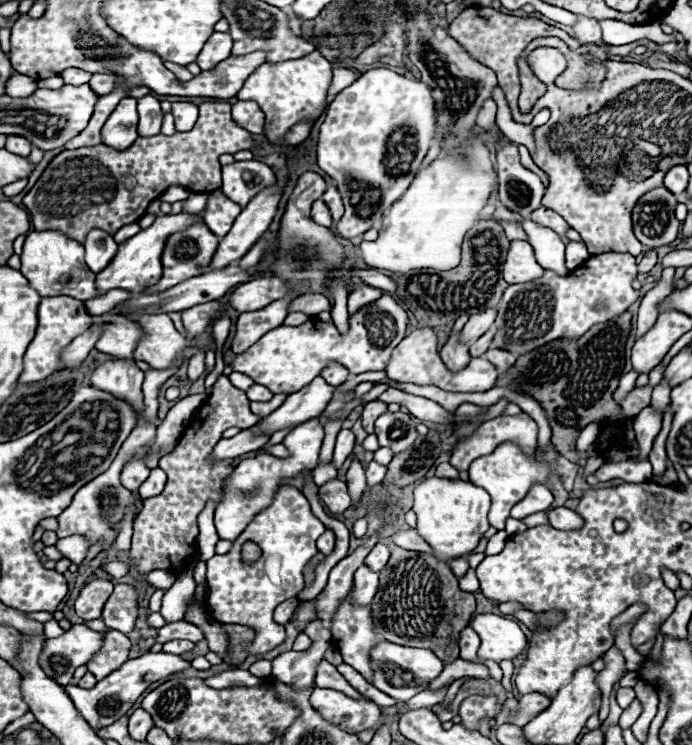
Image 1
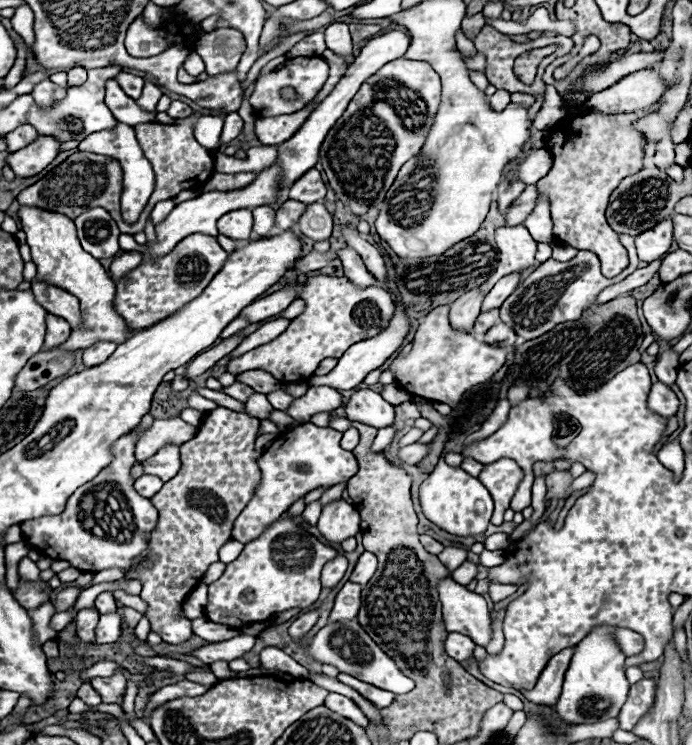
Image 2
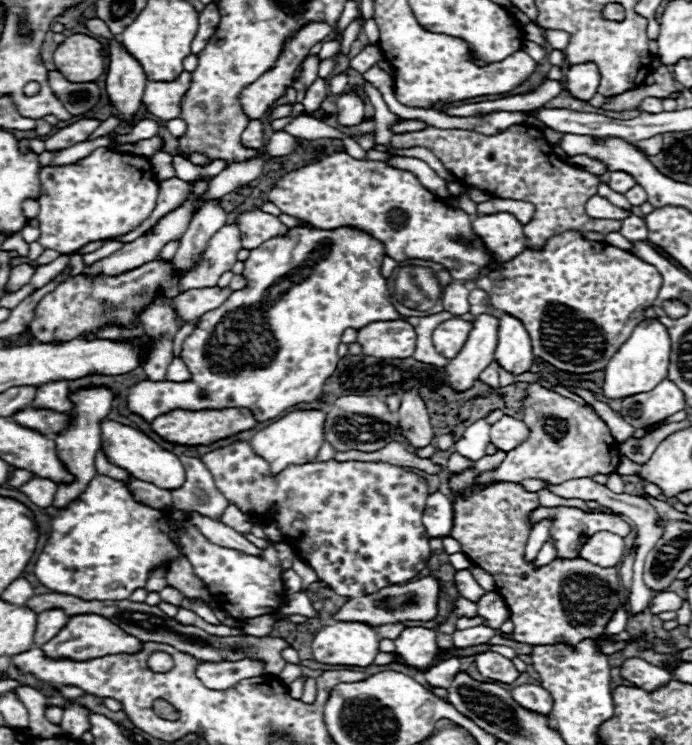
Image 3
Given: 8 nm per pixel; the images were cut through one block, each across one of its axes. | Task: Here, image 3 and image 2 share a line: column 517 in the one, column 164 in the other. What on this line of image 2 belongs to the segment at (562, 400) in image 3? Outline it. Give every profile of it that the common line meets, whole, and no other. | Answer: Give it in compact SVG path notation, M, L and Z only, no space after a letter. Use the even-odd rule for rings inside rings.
M164 446L162 450L158 450L158 454L148 458L146 462L142 462L142 466L144 466L146 474L158 476L164 482L170 480L180 470L178 446Z

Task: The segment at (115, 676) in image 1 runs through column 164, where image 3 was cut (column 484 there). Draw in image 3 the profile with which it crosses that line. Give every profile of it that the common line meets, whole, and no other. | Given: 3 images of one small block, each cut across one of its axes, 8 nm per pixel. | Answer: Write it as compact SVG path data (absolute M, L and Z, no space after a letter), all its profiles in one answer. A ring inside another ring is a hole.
M482 652L476 654L476 668L482 676L496 680L496 682L504 682L504 684L512 684L518 678L518 670L514 668L512 660L504 658L498 652Z

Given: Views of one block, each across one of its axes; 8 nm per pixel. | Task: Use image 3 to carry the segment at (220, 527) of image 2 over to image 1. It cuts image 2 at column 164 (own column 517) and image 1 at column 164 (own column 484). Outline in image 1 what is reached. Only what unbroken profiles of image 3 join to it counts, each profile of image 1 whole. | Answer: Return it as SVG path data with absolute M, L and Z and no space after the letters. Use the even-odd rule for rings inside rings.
M220 376L214 384L214 392L188 420L174 454L160 458L160 468L168 474L162 494L146 498L142 512L134 518L134 536L128 564L140 578L152 570L168 570L178 576L188 568L192 556L196 554L198 516L210 500L216 506L222 502L226 478L234 470L232 460L212 460L212 450L222 438L224 430L232 426L250 428L256 422L260 422L260 416L250 412L246 392L234 388L226 376Z

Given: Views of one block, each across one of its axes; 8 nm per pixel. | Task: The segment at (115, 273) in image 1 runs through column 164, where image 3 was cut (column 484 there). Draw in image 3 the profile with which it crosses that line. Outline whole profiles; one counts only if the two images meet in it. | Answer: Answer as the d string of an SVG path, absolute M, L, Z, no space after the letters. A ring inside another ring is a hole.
M510 212L486 214L472 220L472 230L486 242L498 260L512 260L526 248L524 224Z

